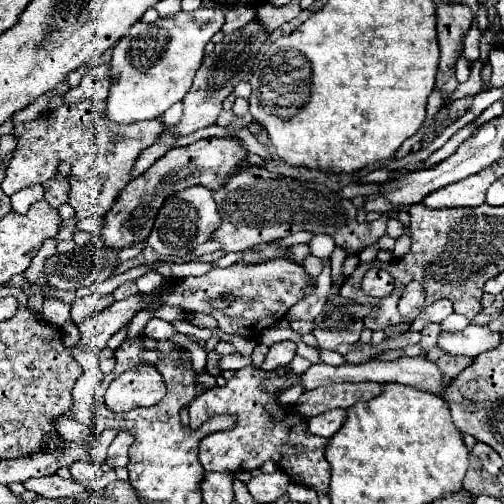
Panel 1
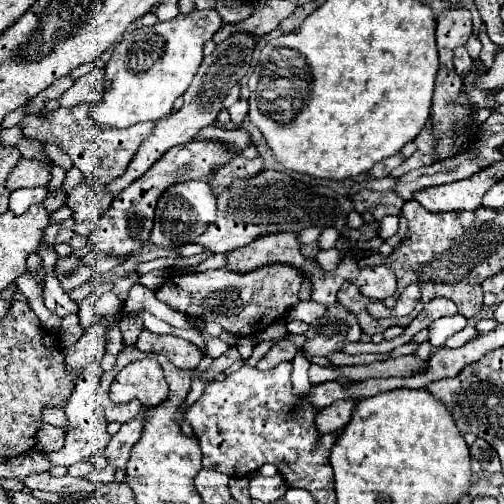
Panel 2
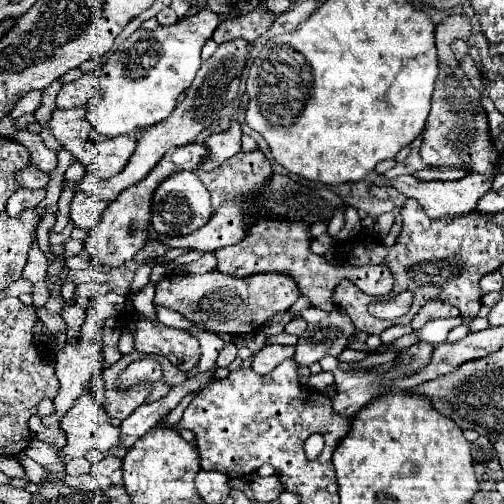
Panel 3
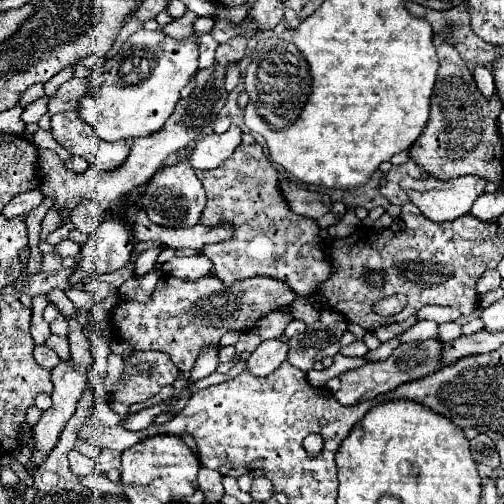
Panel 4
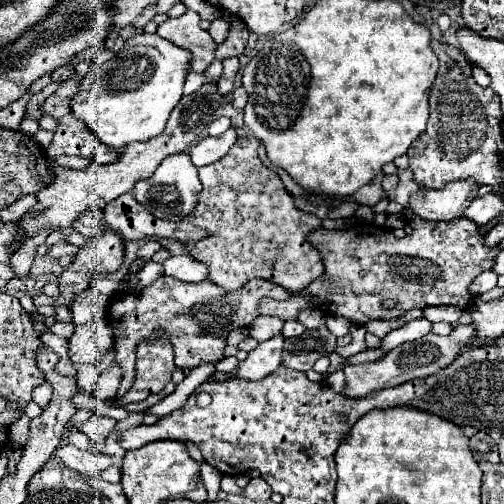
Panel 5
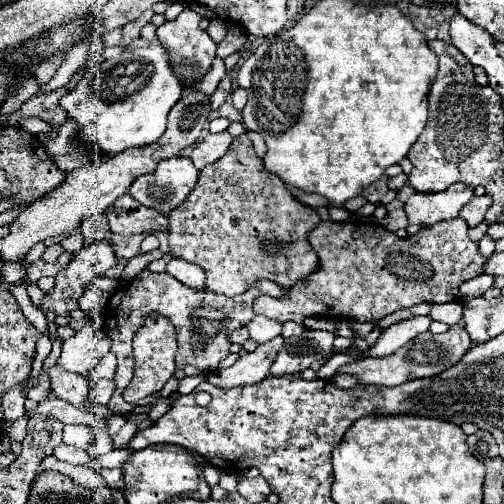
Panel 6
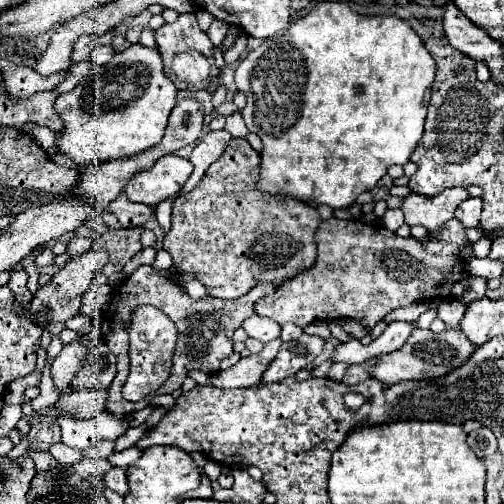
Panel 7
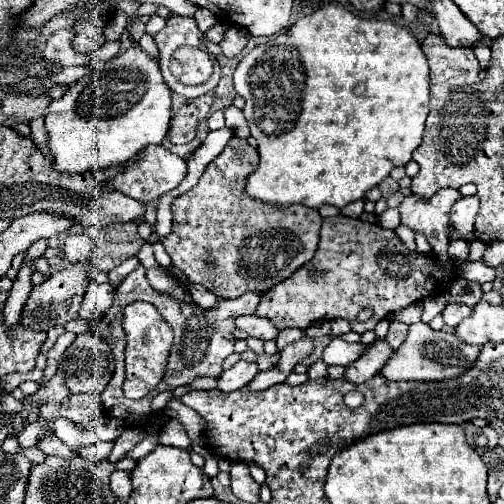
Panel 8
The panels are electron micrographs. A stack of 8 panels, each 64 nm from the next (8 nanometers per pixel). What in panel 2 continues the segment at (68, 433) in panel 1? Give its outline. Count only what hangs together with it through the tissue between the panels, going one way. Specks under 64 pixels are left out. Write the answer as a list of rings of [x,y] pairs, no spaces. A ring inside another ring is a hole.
[[[46,408],[42,420],[44,420],[46,424],[52,424],[52,426],[56,426],[56,428],[68,432],[68,420],[66,420],[66,414],[64,414],[62,408],[52,408],[52,410]]]

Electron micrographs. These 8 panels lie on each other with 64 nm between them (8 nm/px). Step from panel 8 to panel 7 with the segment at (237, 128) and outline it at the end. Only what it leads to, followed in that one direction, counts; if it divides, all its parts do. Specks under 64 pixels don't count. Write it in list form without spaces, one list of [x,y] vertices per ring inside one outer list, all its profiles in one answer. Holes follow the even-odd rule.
[[[232,114],[226,118],[226,132],[230,132],[230,136],[240,136],[240,138],[246,138],[248,136],[248,128],[242,120],[240,114]]]

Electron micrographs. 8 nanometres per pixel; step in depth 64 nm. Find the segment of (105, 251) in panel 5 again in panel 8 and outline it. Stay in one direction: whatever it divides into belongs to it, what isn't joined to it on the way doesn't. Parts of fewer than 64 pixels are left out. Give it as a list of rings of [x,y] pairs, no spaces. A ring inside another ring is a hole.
[[[92,258],[84,260],[84,262],[76,262],[76,264],[68,264],[66,268],[62,268],[60,272],[54,272],[52,276],[48,276],[46,282],[42,282],[40,286],[34,286],[28,302],[22,310],[22,324],[26,324],[28,328],[40,332],[40,330],[48,330],[52,326],[58,324],[66,324],[74,318],[78,318],[78,310],[82,306],[84,300],[84,292],[86,286],[90,282],[90,270],[96,270],[96,264],[92,262]]]

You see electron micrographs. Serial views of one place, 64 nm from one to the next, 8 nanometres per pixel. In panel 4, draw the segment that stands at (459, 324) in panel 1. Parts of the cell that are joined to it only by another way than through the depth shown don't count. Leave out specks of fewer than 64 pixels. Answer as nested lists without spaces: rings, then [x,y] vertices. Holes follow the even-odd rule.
[[[416,322],[408,332],[398,336],[402,342],[418,342],[428,338],[438,338],[438,324],[436,322]]]

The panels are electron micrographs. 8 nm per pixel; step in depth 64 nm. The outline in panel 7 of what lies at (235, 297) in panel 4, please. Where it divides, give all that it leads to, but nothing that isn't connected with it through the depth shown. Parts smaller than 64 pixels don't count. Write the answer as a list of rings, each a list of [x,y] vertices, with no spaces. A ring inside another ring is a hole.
[[[140,266],[132,276],[128,276],[116,290],[109,307],[107,315],[102,318],[101,330],[103,340],[110,348],[112,354],[116,354],[117,358],[117,374],[110,384],[110,396],[106,402],[106,410],[112,414],[122,414],[122,416],[130,416],[136,410],[142,410],[144,404],[148,400],[140,400],[140,402],[128,402],[121,396],[120,385],[126,382],[129,374],[129,335],[130,318],[137,306],[142,304],[150,304],[156,306],[158,310],[162,310],[178,328],[178,344],[176,344],[176,352],[174,352],[174,364],[172,364],[172,374],[168,378],[168,382],[164,382],[162,386],[162,394],[172,394],[174,390],[178,390],[184,382],[184,378],[188,376],[188,370],[196,368],[202,370],[206,374],[214,374],[220,370],[221,361],[232,354],[232,332],[254,314],[254,302],[262,296],[268,296],[272,292],[276,292],[278,286],[274,284],[256,284],[256,288],[252,288],[248,294],[234,298],[234,300],[224,300],[224,298],[200,298],[194,300],[190,298],[190,294],[186,292],[186,288],[182,288],[178,282],[158,276],[158,272],[152,266]]]

